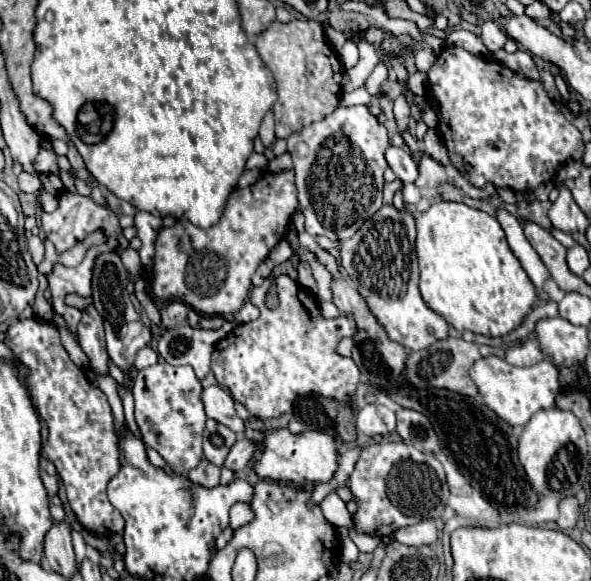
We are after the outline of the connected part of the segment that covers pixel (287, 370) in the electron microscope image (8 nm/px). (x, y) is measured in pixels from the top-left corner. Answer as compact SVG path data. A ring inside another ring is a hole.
M278 276L276 280L276 290L280 304L278 308L270 310L264 304L266 292L270 288L270 280L266 278L264 284L252 288L250 291L250 301L260 309L260 318L248 324L236 326L222 342L216 344L216 352L212 354L212 372L218 380L220 386L228 388L232 398L236 402L242 402L250 414L256 418L272 418L288 412L298 396L306 394L322 394L326 398L334 400L344 400L348 394L354 394L358 382L360 382L360 370L350 358L342 358L336 354L336 344L340 338L354 336L354 318L350 316L338 316L334 320L324 320L318 312L318 306L306 290L302 290L294 280L288 276Z

